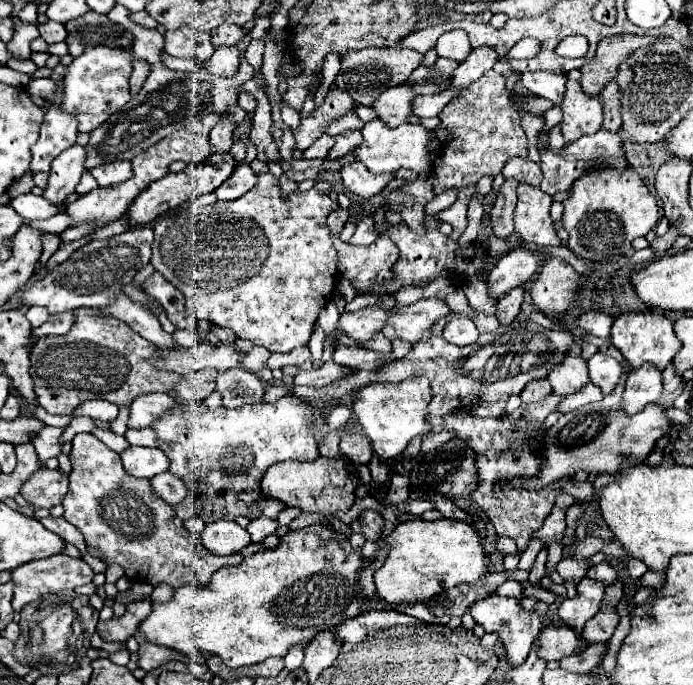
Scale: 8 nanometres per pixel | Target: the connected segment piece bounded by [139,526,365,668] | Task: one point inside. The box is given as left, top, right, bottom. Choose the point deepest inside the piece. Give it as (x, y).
(275, 599)

